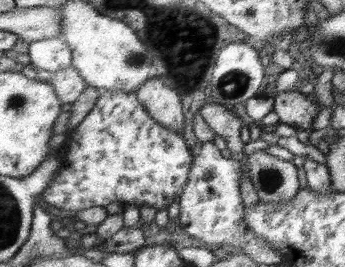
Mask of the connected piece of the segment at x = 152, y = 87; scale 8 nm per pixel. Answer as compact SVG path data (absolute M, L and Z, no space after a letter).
M151 77L135 95L157 123L172 131L184 131L183 104L175 89L162 85L160 78Z

